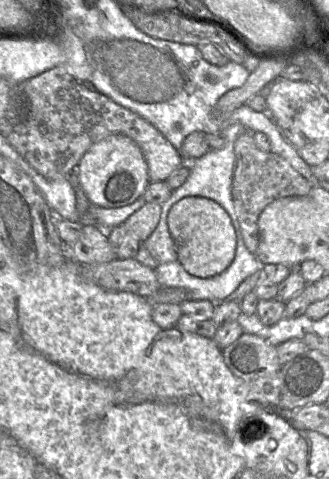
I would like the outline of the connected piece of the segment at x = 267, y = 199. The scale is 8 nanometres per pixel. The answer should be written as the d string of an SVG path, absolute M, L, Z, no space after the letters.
M246 131L237 138L234 152L233 203L245 246L255 254L259 243L258 218L265 207L280 198L307 195L312 185L281 156L259 150L251 131Z

